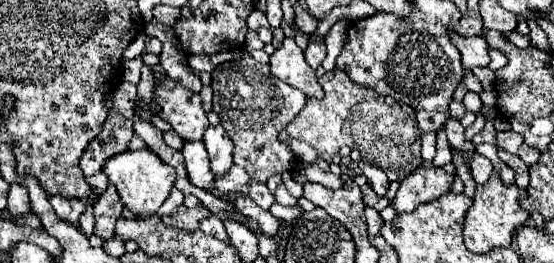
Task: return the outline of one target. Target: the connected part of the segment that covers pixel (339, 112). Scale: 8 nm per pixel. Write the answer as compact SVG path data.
M340 69L324 73L318 83L324 89L324 99L306 101L306 107L286 127L286 133L292 139L306 141L328 163L332 163L332 155L338 153L344 145L358 149L362 161L386 171L388 183L402 181L422 165L420 131L414 121L414 111L408 105L352 83L348 73Z

